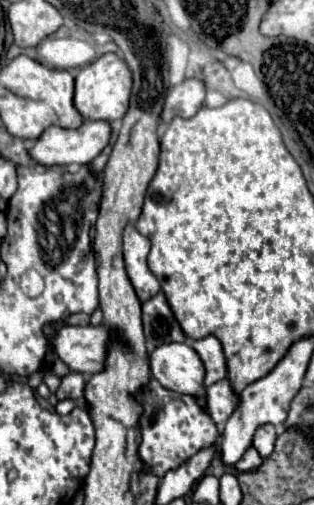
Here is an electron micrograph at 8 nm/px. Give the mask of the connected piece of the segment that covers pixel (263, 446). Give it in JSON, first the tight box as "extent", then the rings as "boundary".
{"extent":[254,425,276,457],"boundary":[[[260,425],[254,433],[254,447],[260,453],[260,457],[268,457],[274,449],[274,441],[276,441],[276,427],[274,425]]]}

